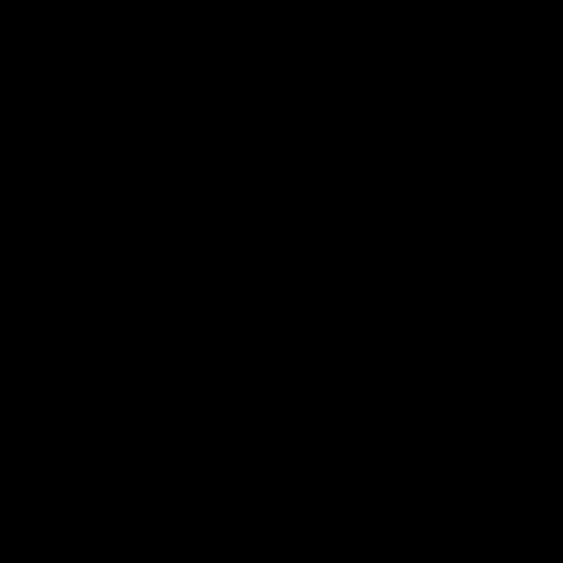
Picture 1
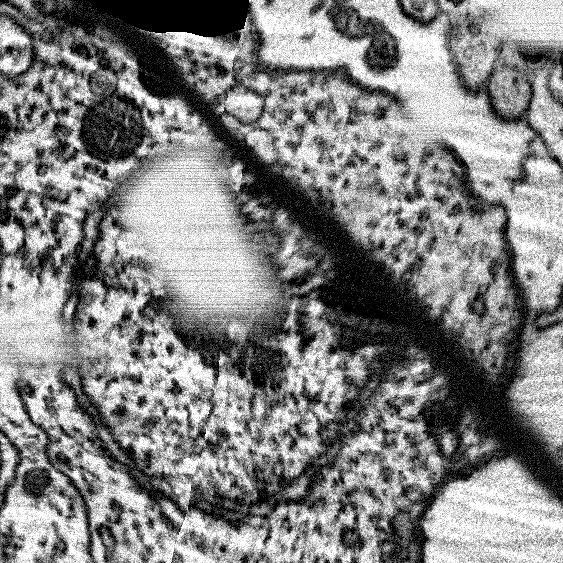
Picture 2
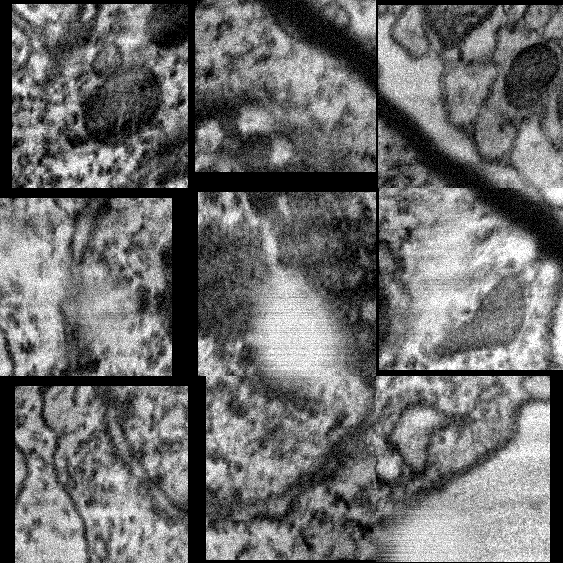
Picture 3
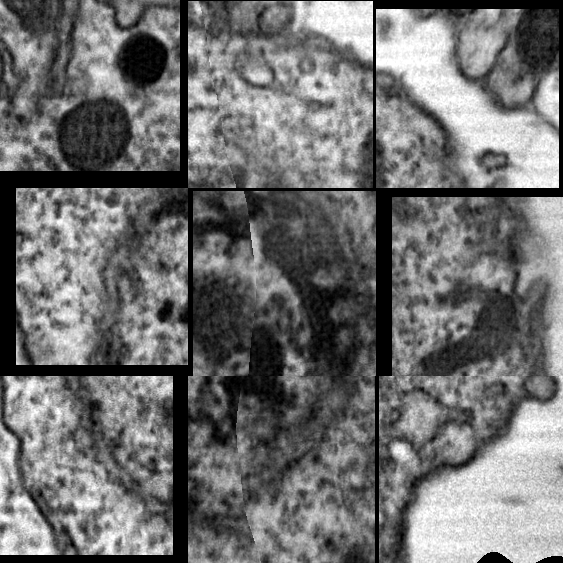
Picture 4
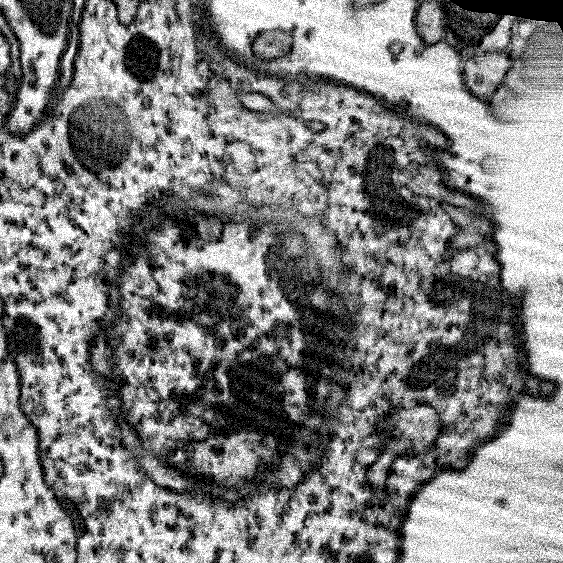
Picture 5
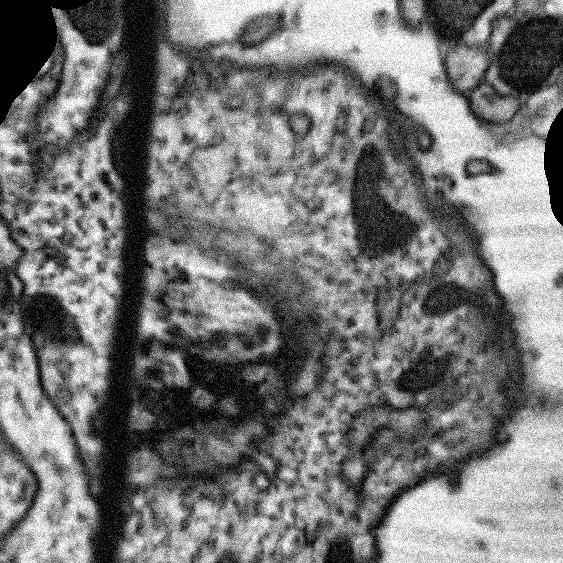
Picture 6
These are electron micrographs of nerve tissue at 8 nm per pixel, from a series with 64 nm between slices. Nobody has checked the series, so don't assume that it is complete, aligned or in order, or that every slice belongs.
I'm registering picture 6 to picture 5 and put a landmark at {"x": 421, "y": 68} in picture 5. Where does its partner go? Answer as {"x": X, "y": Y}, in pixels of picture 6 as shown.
{"x": 405, "y": 45}

